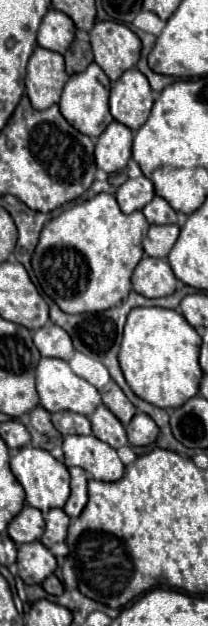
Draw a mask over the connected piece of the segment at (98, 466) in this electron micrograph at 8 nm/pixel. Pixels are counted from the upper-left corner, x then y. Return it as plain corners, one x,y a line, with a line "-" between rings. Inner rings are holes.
67,435
63,439
63,453
67,467
81,467
99,481
119,481
125,473
125,465
117,457
117,451
95,435

